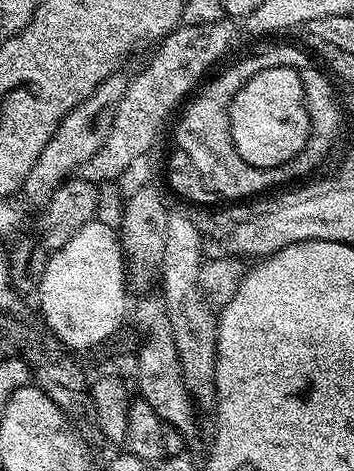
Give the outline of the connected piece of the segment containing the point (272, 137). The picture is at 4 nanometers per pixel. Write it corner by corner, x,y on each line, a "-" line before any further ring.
277,67
256,73
232,97
230,128
236,153
257,167
283,167
308,141
310,122
302,88
302,72
297,67

